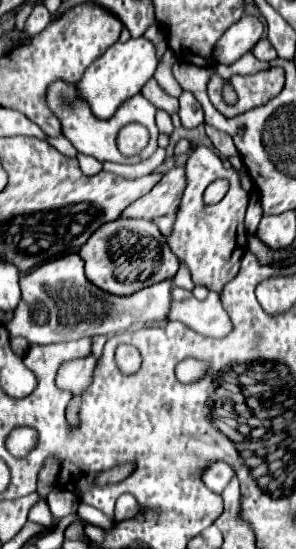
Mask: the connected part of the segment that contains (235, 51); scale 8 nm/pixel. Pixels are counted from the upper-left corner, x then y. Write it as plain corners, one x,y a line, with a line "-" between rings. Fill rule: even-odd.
243,16
217,42
217,48
215,48
217,62
233,64
243,54
253,50
253,46
259,42
261,36
263,36
263,24
255,16

